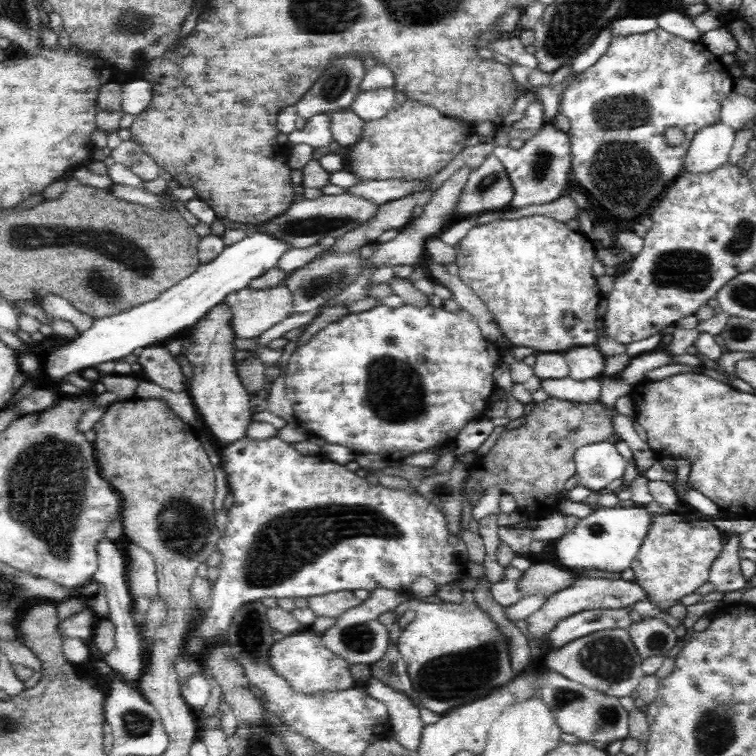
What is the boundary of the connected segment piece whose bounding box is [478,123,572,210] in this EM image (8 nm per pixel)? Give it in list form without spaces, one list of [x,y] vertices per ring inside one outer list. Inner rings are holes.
[[[552,123],[543,125],[540,131],[531,140],[526,141],[520,150],[513,149],[509,145],[496,144],[494,135],[478,135],[478,142],[491,146],[493,155],[504,163],[510,173],[512,183],[516,187],[516,197],[508,209],[514,210],[526,205],[554,202],[556,198],[560,198],[571,188],[571,183],[568,180],[572,160],[570,135],[554,128]]]

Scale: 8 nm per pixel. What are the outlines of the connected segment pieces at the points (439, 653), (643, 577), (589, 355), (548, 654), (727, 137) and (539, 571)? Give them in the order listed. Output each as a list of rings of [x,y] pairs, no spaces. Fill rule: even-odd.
[[[464,591],[464,599],[453,603],[415,602],[410,606],[416,612],[415,618],[401,632],[397,645],[406,661],[407,672],[421,706],[443,714],[450,709],[484,698],[498,687],[513,682],[521,674],[513,670],[510,660],[512,637],[494,621],[490,612],[482,608],[472,591]]]
[[[692,512],[657,514],[652,525],[631,568],[635,572],[635,580],[652,596],[650,601],[668,610],[679,602],[681,596],[694,592],[709,581],[710,568],[722,554],[724,534],[710,521]]]
[[[597,345],[575,346],[562,355],[569,366],[570,377],[579,381],[601,378],[606,356]]]
[[[609,628],[588,633],[558,650],[547,650],[542,657],[546,668],[562,674],[573,682],[583,684],[586,688],[616,698],[630,696],[645,678],[641,670],[643,660],[625,628]]]
[[[722,119],[699,128],[690,141],[684,168],[692,172],[710,172],[728,160],[737,130]]]
[[[533,562],[532,566],[528,568],[519,579],[522,583],[522,589],[524,589],[524,595],[528,593],[542,593],[544,591],[550,593],[551,595],[555,592],[564,590],[565,588],[570,588],[581,579],[581,573],[572,571],[568,568],[564,568],[555,563],[548,562]]]

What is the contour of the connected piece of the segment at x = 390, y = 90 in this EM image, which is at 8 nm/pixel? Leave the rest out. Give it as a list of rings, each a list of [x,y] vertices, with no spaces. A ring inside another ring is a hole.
[[[396,87],[361,89],[354,98],[351,109],[363,120],[374,120],[392,110],[396,103]]]

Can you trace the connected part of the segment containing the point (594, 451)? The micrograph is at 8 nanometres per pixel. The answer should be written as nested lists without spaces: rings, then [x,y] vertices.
[[[606,441],[577,448],[574,454],[574,463],[579,485],[591,491],[604,490],[610,482],[622,478],[625,474],[625,459],[616,450],[614,444]]]

